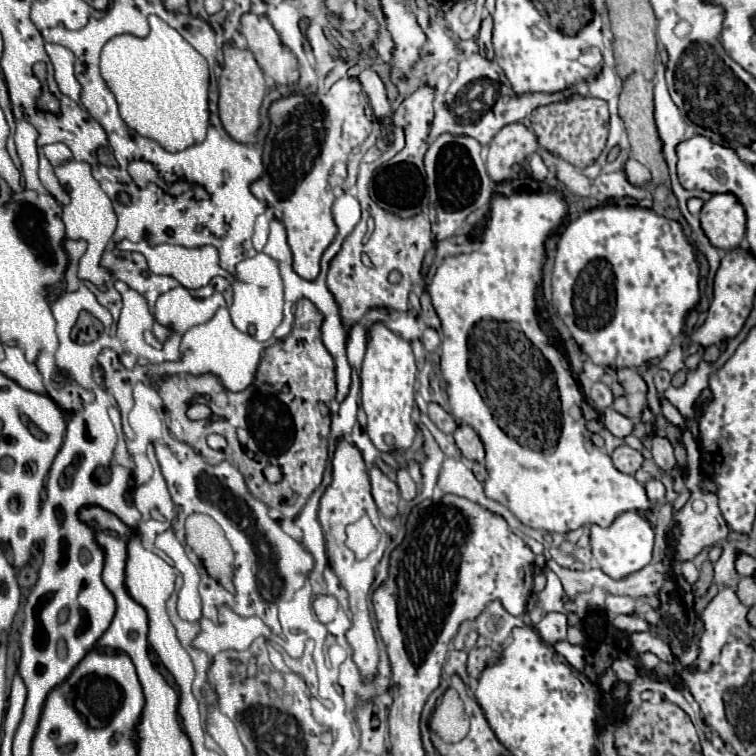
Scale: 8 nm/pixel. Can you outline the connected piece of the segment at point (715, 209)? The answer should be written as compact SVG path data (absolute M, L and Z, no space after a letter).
M713 194L699 214L701 228L719 250L733 250L743 244L745 210L733 194Z

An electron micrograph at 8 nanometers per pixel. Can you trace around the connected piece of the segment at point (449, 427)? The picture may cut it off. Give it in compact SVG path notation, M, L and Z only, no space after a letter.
M429 404L427 416L429 416L429 418L435 422L435 426L437 426L439 430L443 430L445 434L453 434L455 428L457 428L455 418L453 418L449 412L445 412L439 404Z

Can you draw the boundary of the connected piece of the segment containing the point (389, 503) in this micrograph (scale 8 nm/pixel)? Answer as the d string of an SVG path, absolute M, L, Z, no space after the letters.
M373 466L369 470L371 476L371 492L375 498L375 504L379 506L381 514L385 514L387 518L393 518L397 514L397 504L399 504L399 488L397 484L385 476L377 466Z

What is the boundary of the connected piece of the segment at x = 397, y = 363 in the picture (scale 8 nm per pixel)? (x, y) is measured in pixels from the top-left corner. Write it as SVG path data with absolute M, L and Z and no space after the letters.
M375 322L367 328L367 352L361 368L361 404L367 414L367 434L381 452L393 452L387 448L407 450L417 434L413 422L415 408L415 378L417 366L411 352L411 344L389 330L383 322Z

